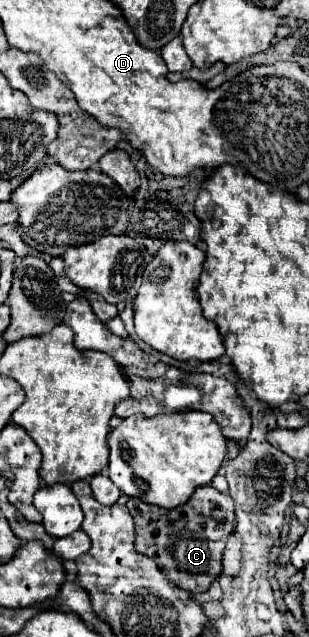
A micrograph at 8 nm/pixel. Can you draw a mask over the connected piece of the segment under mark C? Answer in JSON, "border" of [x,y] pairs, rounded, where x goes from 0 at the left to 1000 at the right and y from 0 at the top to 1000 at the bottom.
{"border":[[[647,763],[595,794],[563,801],[472,791],[447,782],[421,782],[408,794],[440,823],[434,860],[492,876],[570,920],[621,932],[667,929],[712,904],[731,848],[757,835],[764,807],[751,782],[686,763]]]}

